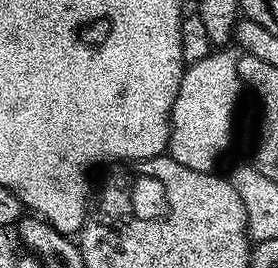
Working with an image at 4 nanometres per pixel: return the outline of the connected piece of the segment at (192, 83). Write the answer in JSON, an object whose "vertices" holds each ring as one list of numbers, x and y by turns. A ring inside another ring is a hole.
{"vertices":[[222,49,211,51,208,57,189,64,182,73,180,89,170,114,170,140,167,143,171,159,197,172,213,172,225,153,232,135,234,107,244,84,239,77,237,58]]}

